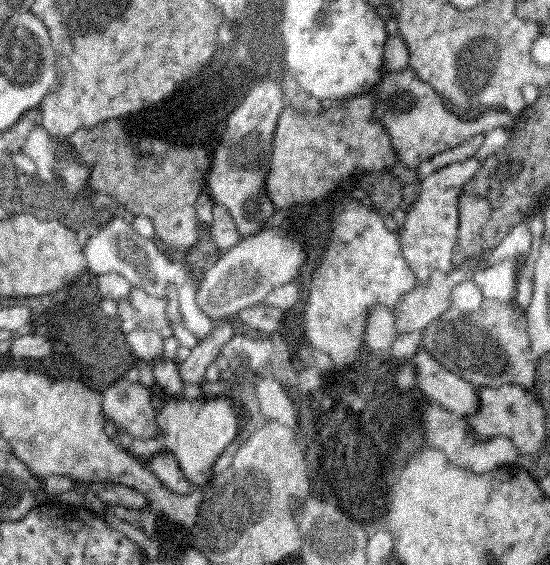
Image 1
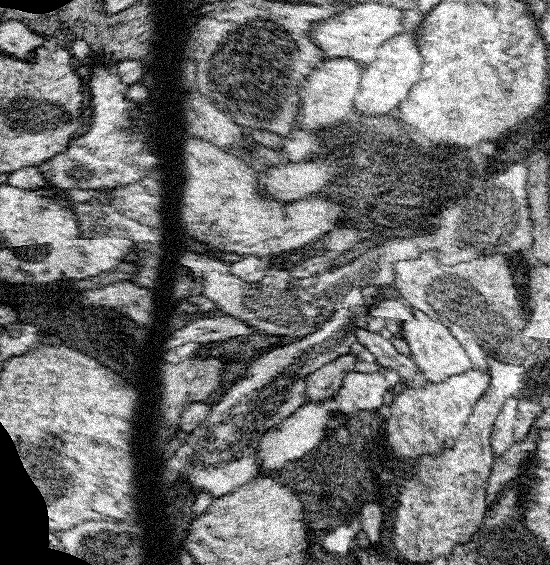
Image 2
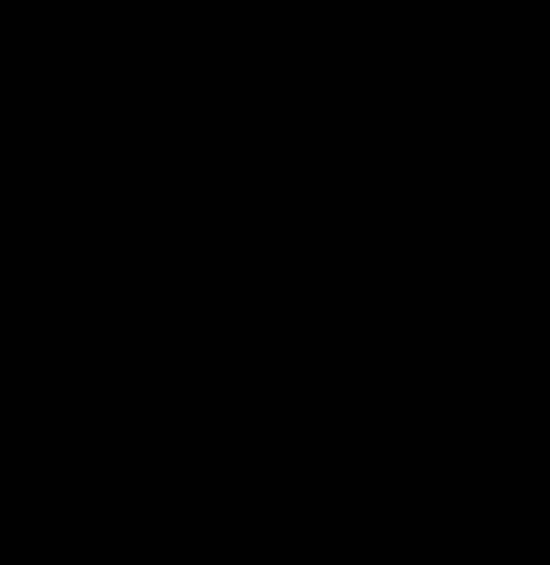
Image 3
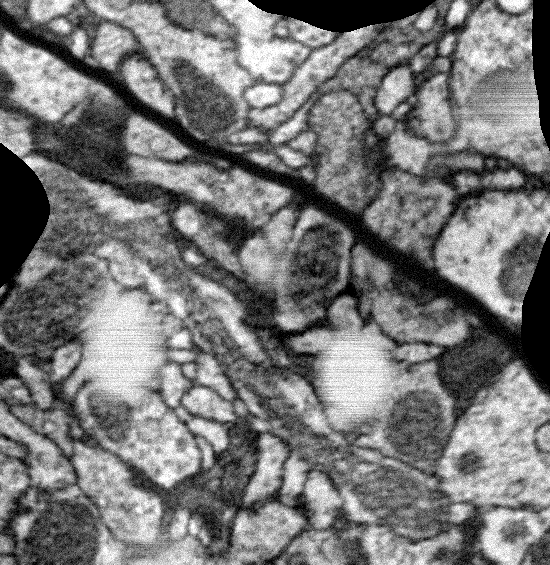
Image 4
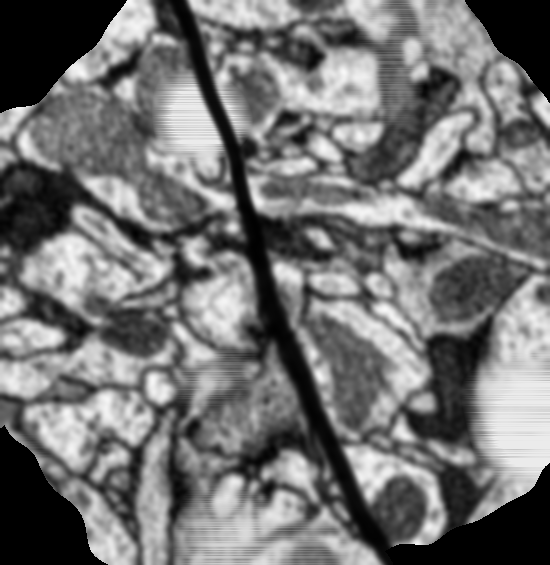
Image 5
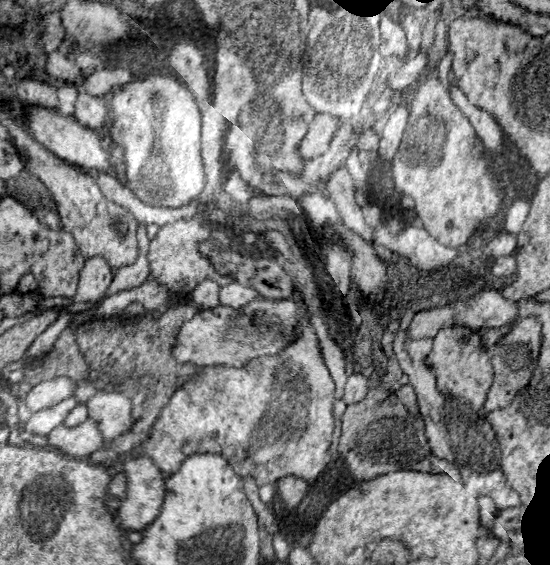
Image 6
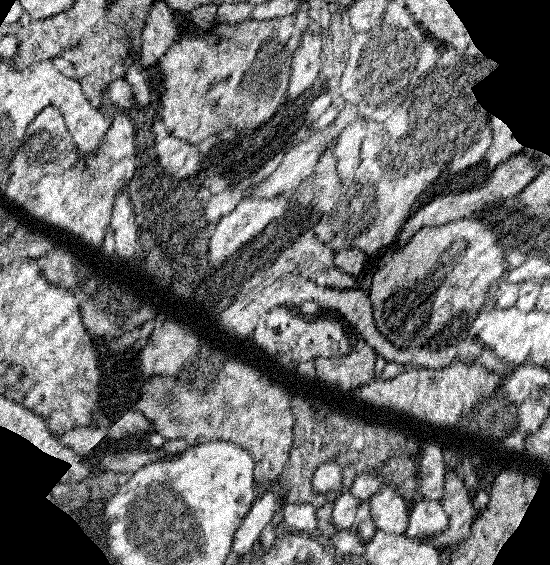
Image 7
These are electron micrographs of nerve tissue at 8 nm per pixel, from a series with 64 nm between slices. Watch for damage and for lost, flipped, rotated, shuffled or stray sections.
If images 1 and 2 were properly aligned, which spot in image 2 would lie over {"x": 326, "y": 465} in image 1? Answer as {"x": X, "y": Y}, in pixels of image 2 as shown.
{"x": 422, "y": 223}

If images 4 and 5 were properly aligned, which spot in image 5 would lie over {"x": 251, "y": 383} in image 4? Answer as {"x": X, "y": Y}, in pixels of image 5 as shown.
{"x": 332, "y": 189}

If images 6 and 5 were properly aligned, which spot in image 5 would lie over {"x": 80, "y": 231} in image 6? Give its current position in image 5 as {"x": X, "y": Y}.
{"x": 110, "y": 373}

